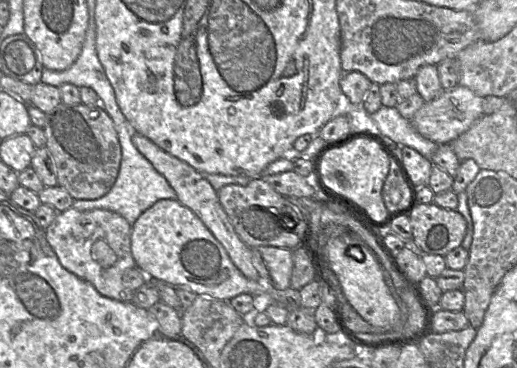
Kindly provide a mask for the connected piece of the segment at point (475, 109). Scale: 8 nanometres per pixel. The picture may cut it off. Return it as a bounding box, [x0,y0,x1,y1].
[410,85,483,144]

